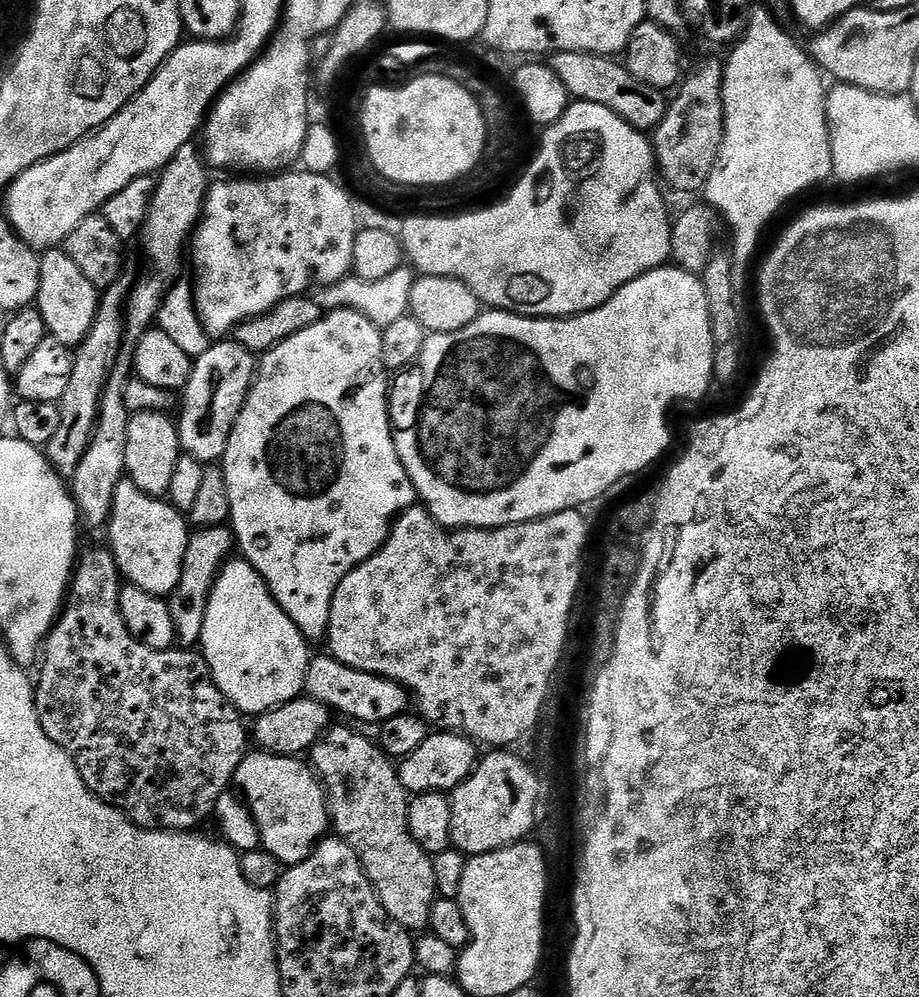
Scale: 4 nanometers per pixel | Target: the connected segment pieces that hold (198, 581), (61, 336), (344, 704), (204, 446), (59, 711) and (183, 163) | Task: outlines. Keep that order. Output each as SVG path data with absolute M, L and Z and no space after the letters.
M231 527L201 528L188 537L186 558L182 562L181 578L170 597L170 609L174 620L176 639L182 645L199 645L202 634L202 622L206 618L206 606L212 593L212 587L221 568L228 563L237 547Z
M63 247L47 249L40 256L40 285L34 307L42 314L51 339L75 349L90 334L101 299L101 293Z
M331 654L313 655L308 662L304 692L307 699L322 702L333 713L341 712L349 716L357 725L372 724L379 726L382 722L393 720L395 716L405 715L410 708L410 700L403 688L392 680L381 676L366 674L338 662Z
M232 338L209 343L206 354L195 357L188 385L182 389L184 405L180 408L180 416L178 415L183 455L193 456L205 466L223 461L234 422L246 402L257 371L257 357Z
M107 547L96 548L93 552L86 553L85 556L83 553L82 559L75 565L72 573L63 609L52 631L48 633L48 639L42 645L42 663L39 665L39 668L41 667L40 680L38 676L34 684L38 718L42 722L42 730L46 730L48 737L59 748L66 750L82 782L99 800L105 800L107 804L123 812L139 828L154 828L158 832L196 830L199 829L196 827L204 819L208 820L213 815L219 796L229 791L238 766L244 761L246 749L249 747L247 744L250 744L250 732L249 729L248 732L244 729L244 724L240 721L243 720L241 713L237 712L218 690L218 686L212 680L211 672L208 671L208 663L204 659L176 660L175 651L159 652L146 647L132 637L120 613L121 587L120 568L116 565L116 559L113 558Z
M190 143L182 146L182 150L178 150L178 154L174 154L171 162L159 173L156 193L142 233L148 273L134 284L126 302L126 332L129 337L139 338L153 327L159 317L165 292L179 277L176 275L180 272L180 263L186 260L186 245L195 233L204 211L204 198L210 187L208 172L210 168L201 149L195 143Z

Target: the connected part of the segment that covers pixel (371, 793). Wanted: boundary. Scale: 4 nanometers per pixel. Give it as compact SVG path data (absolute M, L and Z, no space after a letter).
M329 727L328 731L310 749L310 767L320 778L328 802L330 828L339 839L345 840L358 854L364 873L374 886L386 914L408 932L420 934L428 928L432 904L438 898L434 882L432 856L421 850L410 834L408 802L410 794L402 786L398 768L380 748L379 743L367 740L355 727Z

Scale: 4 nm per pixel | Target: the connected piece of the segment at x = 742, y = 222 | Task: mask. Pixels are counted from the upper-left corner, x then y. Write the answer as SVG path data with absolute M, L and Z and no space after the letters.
M753 7L748 14L748 25L743 36L731 45L729 56L724 60L724 81L722 82L722 102L724 103L724 141L720 147L718 158L714 162L714 170L702 189L702 196L705 196L707 207L715 210L733 228L732 232L732 256L730 255L730 267L732 279L737 285L744 286L748 280L748 267L752 264L752 259L756 256L756 247L760 244L760 239L764 236L764 227L775 218L780 212L780 207L787 200L792 200L795 196L800 196L803 192L811 190L815 184L820 184L824 179L832 176L832 147L830 146L830 130L828 129L828 98L826 95L825 77L821 69L817 68L815 60L811 55L787 32L780 28L776 20L764 8Z

